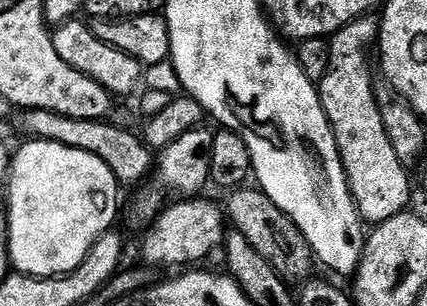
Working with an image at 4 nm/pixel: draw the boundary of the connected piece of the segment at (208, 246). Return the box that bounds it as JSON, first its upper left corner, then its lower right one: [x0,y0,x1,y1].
[142,199,228,267]

